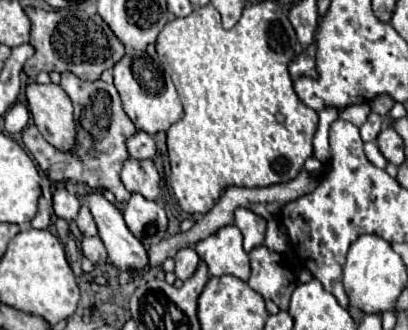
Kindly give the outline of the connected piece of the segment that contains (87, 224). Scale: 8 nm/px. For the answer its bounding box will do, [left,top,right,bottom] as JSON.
[76,205,98,237]

